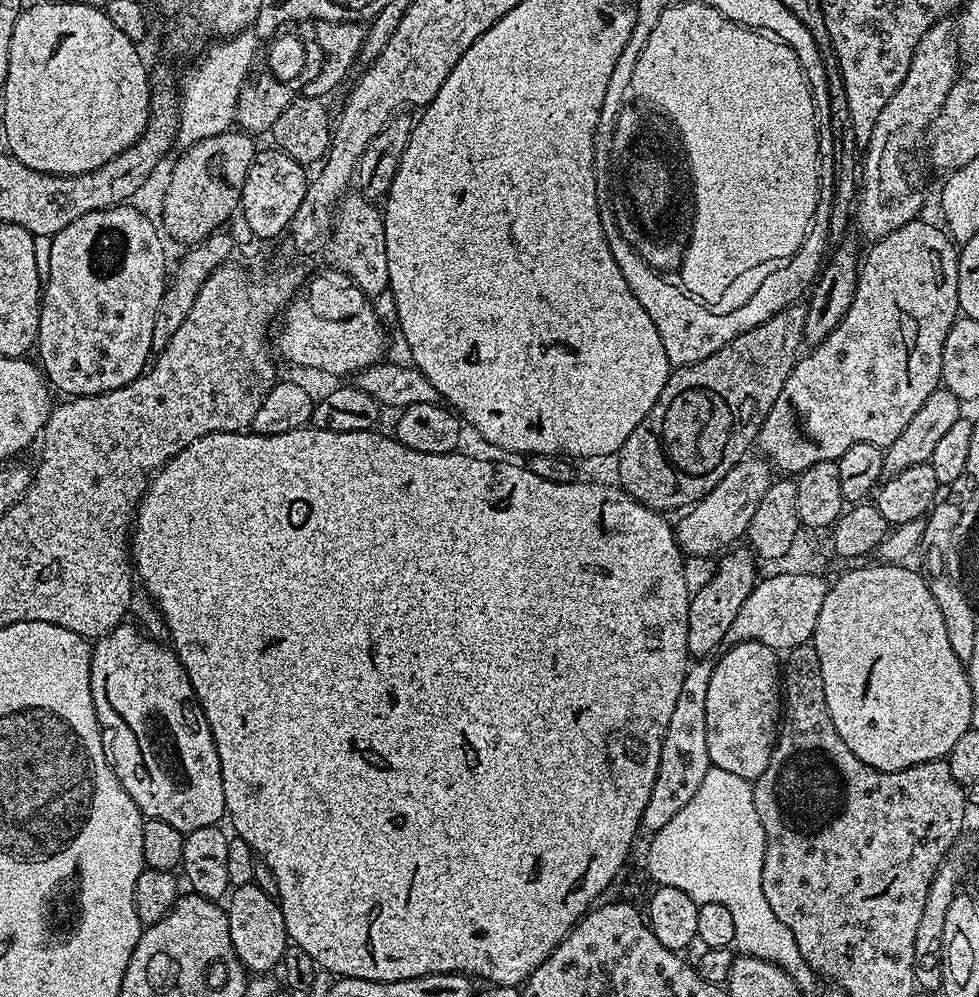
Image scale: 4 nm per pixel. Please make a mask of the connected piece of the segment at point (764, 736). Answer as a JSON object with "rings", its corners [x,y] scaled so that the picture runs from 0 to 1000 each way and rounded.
{"rings":[[[763,642],[757,646],[749,646],[743,651],[744,655],[734,663],[733,661],[727,667],[725,676],[725,689],[721,691],[721,752],[728,770],[736,770],[744,773],[745,776],[754,776],[754,780],[762,780],[771,784],[782,772],[782,768],[789,759],[789,749],[793,746],[795,737],[795,727],[799,721],[799,662],[795,657],[794,651],[775,646],[769,642]]]}

